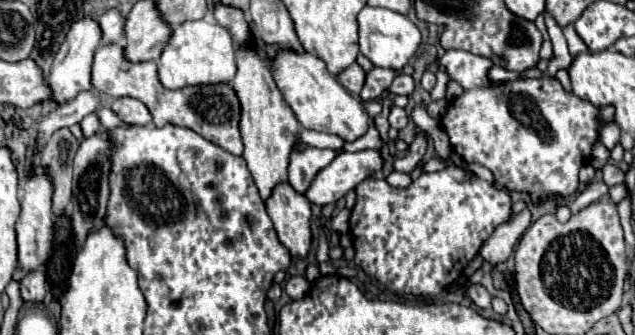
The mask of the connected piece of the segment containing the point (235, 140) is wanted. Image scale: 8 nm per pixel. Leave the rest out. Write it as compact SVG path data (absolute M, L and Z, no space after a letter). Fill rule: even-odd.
M117 44L99 46L93 60L93 88L99 92L113 96L113 98L137 98L141 100L151 116L155 116L155 126L165 124L177 124L191 128L205 140L213 142L215 146L241 156L241 132L239 132L239 120L241 120L241 104L237 102L237 92L231 84L205 84L205 86L187 86L181 90L167 90L161 86L157 78L157 66L155 62L127 62L123 58L123 48Z

